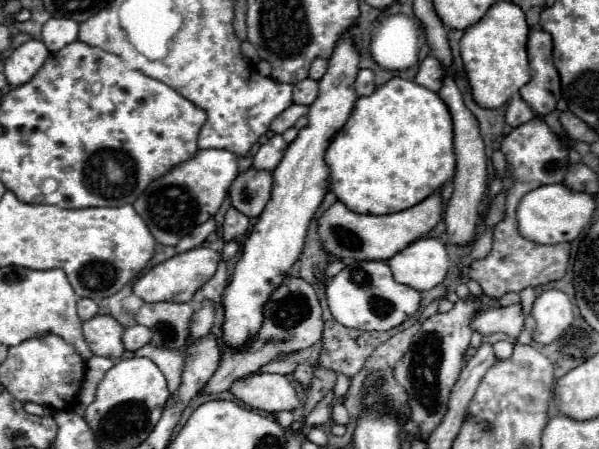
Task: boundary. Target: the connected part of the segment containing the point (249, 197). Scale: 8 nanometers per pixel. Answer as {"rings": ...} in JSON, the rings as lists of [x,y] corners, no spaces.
{"rings":[[[246,169],[230,185],[230,203],[246,217],[260,217],[272,189],[272,173],[262,169]]]}

